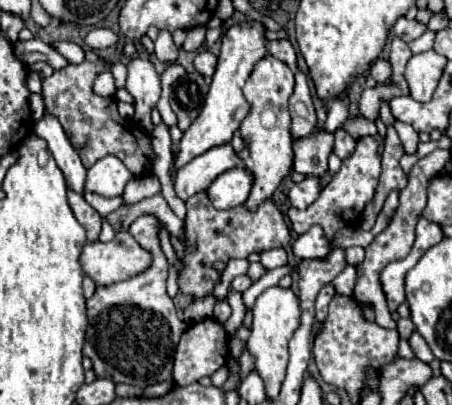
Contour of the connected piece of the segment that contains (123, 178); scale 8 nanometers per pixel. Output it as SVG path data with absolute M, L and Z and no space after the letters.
M108 155L108 157L96 161L88 169L86 191L112 199L112 197L118 197L124 193L124 187L130 179L132 179L132 173L124 167L124 163L118 157Z

